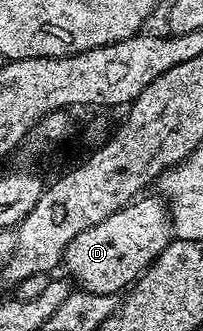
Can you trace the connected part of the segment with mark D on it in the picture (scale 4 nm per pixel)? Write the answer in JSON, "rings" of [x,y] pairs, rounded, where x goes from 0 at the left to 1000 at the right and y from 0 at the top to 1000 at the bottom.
{"rings":[[[778,592],[724,595],[650,604],[601,634],[557,640],[557,653],[498,665],[498,677],[419,689],[399,713],[330,740],[300,804],[315,819],[330,813],[355,828],[345,837],[394,879],[552,894],[621,879],[852,728],[842,650],[828,647],[803,601]]]}

